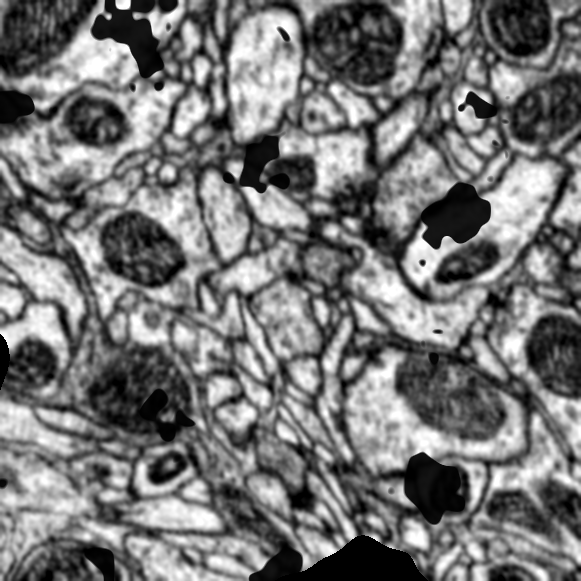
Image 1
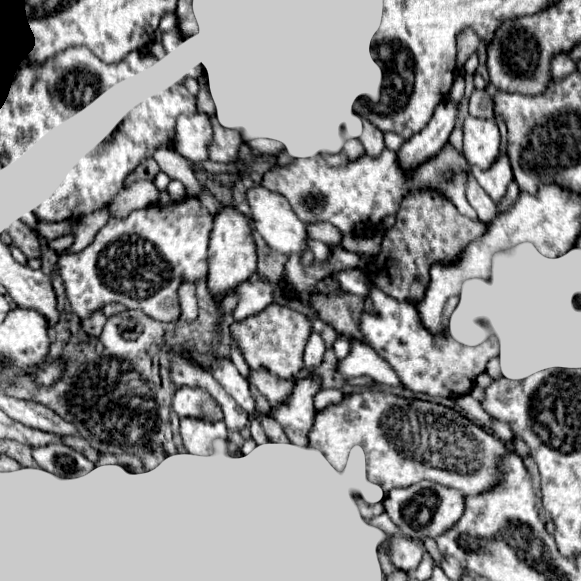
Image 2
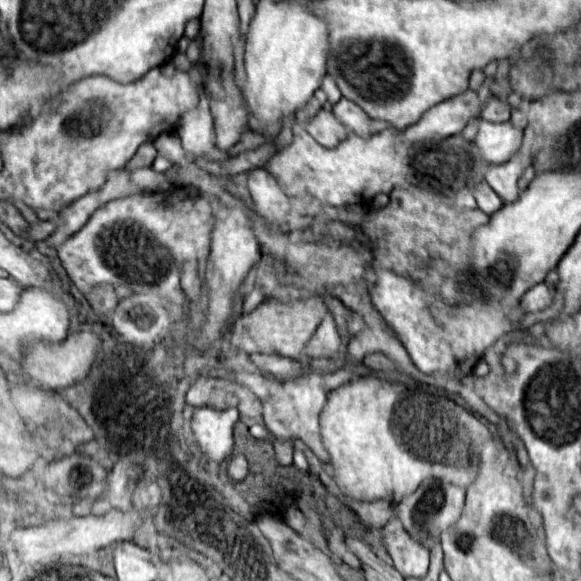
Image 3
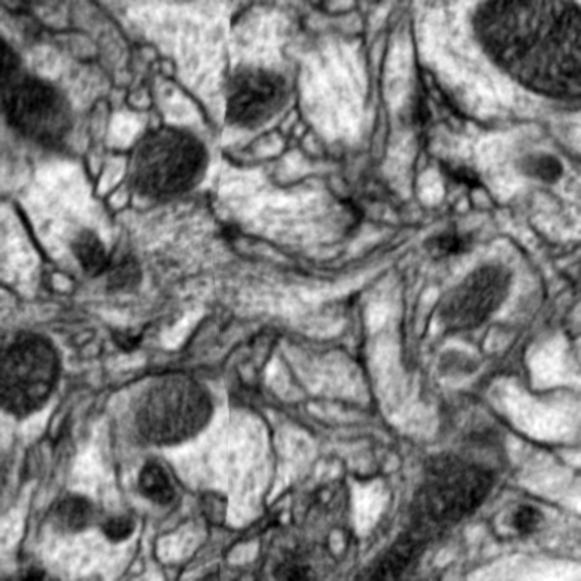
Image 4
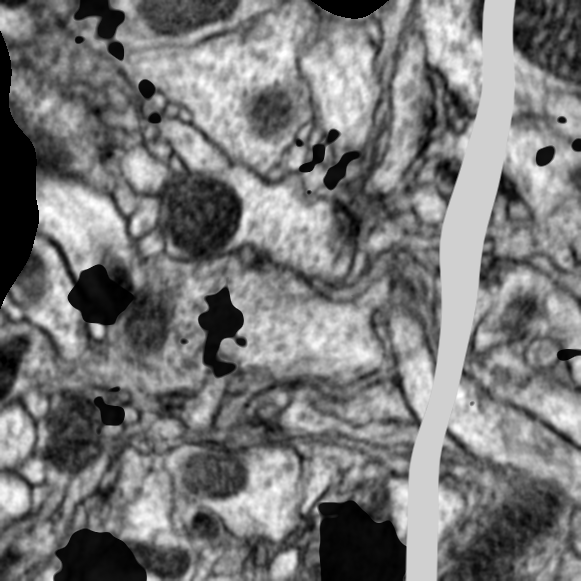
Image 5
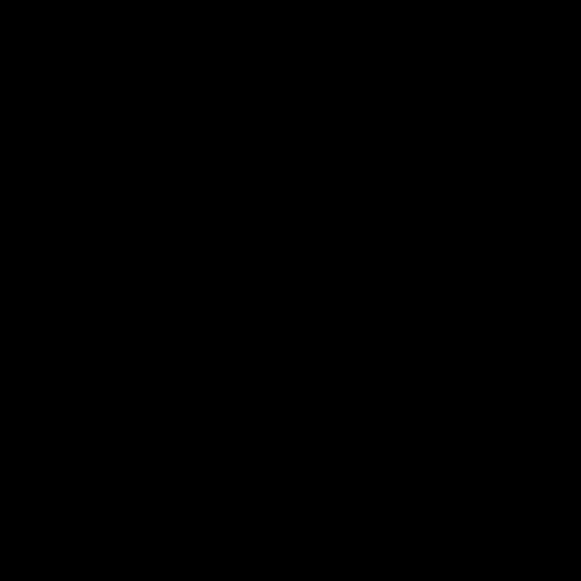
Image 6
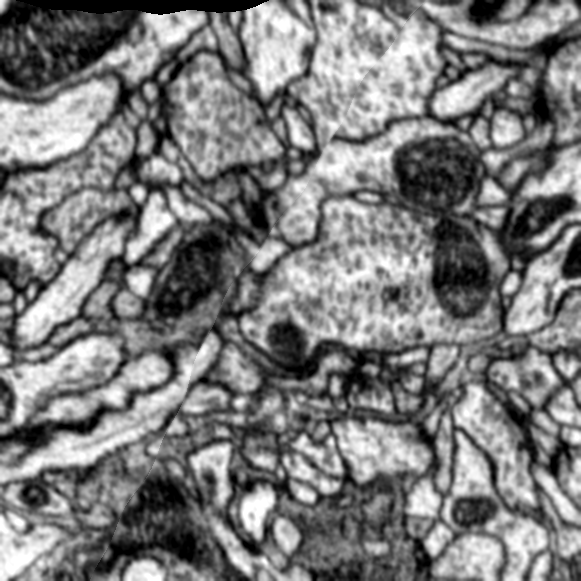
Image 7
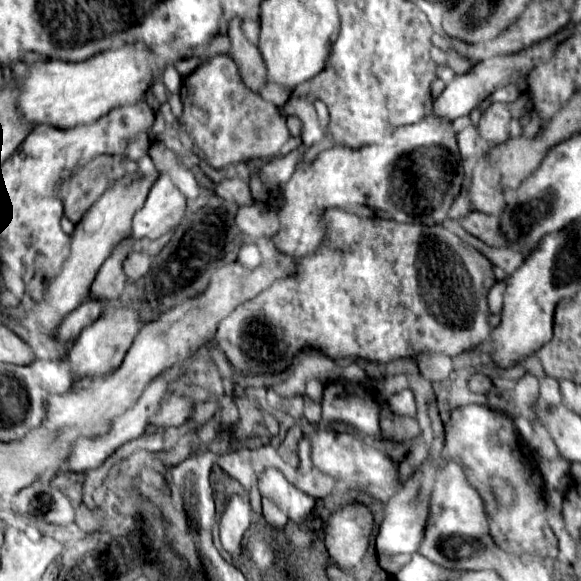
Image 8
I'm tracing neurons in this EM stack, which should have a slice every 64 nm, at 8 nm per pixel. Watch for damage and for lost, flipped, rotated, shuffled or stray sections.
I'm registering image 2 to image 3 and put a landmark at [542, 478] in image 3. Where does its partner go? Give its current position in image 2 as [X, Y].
[549, 484]

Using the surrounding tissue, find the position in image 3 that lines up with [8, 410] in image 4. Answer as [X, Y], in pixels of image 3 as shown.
[567, 443]

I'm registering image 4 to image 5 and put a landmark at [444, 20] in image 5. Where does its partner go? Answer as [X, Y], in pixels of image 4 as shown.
[435, 23]

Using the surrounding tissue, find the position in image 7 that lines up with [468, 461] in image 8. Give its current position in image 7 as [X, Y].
[469, 431]

